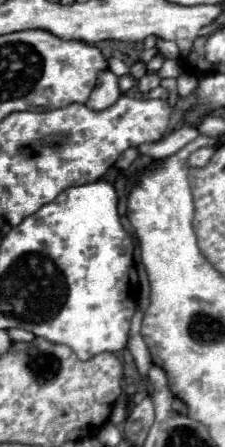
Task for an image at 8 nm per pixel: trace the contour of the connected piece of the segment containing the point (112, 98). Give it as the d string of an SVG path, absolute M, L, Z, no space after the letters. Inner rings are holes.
M109 68L103 70L103 74L99 74L99 78L97 78L95 90L91 92L91 96L87 100L87 106L91 110L105 110L105 108L113 106L117 102L117 98L121 96L117 82L119 82L119 78Z

